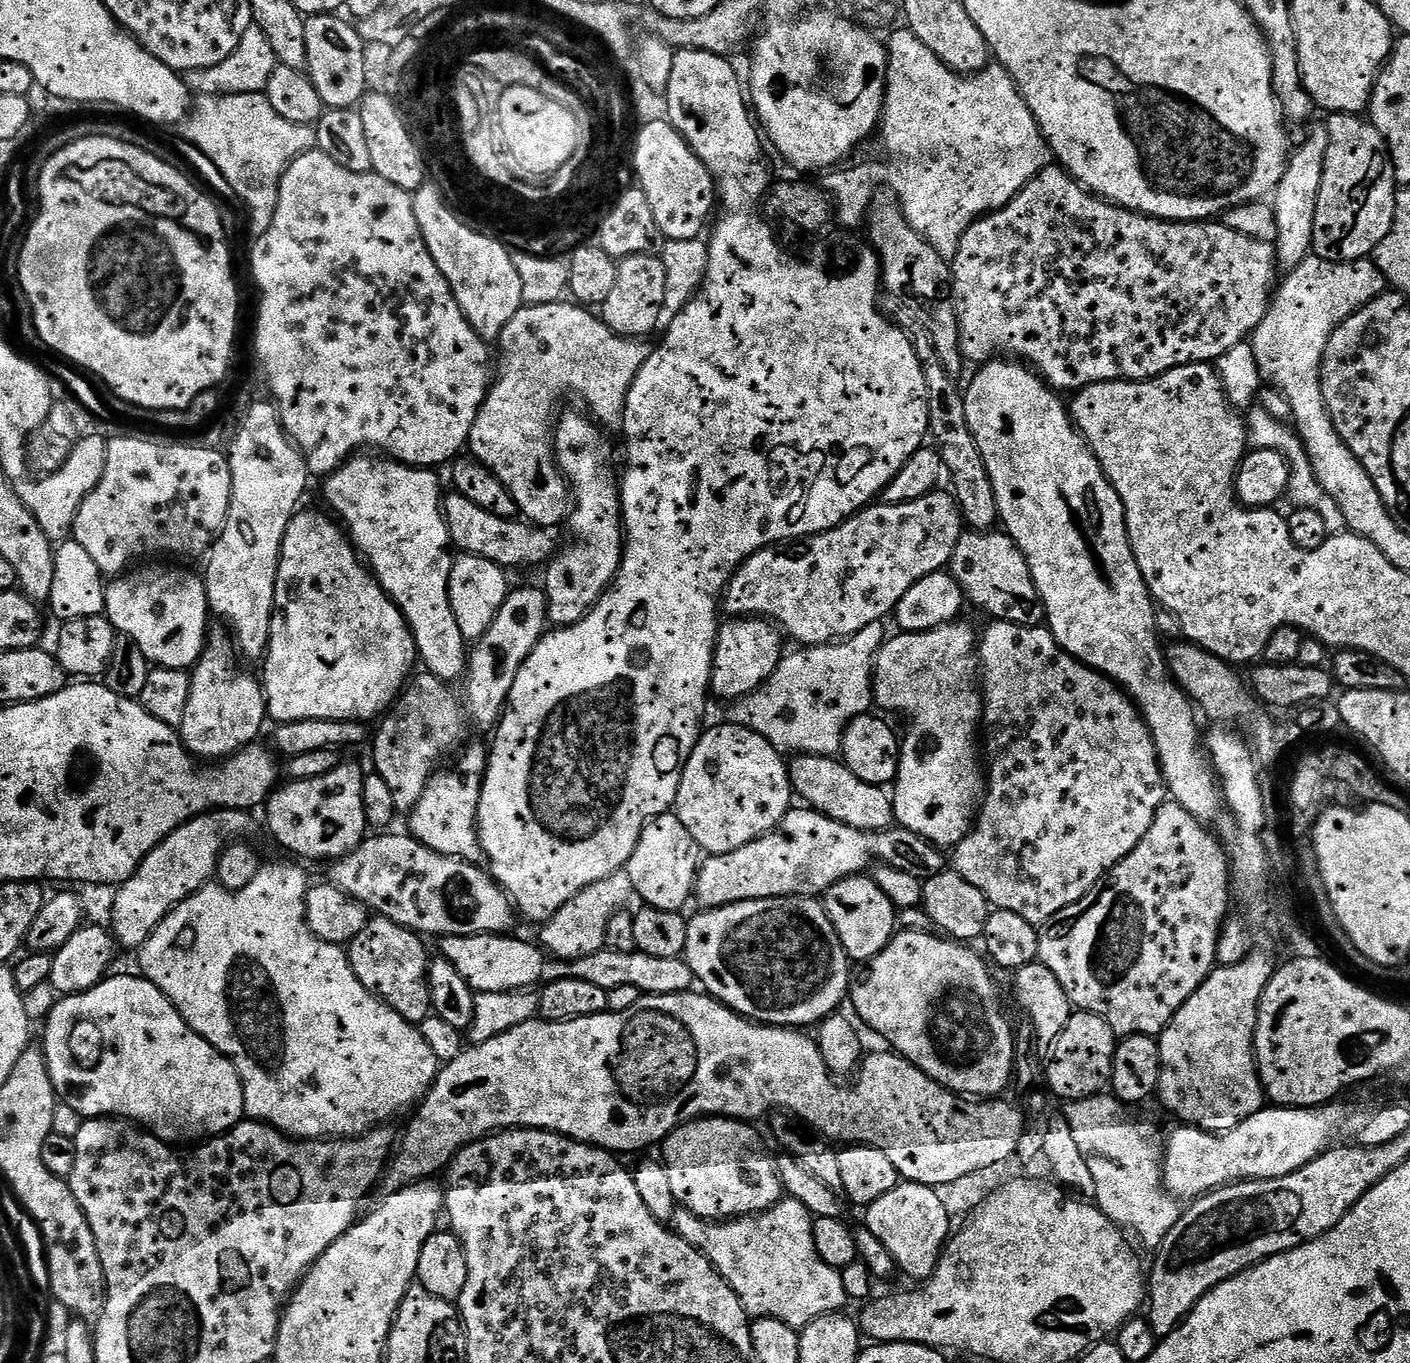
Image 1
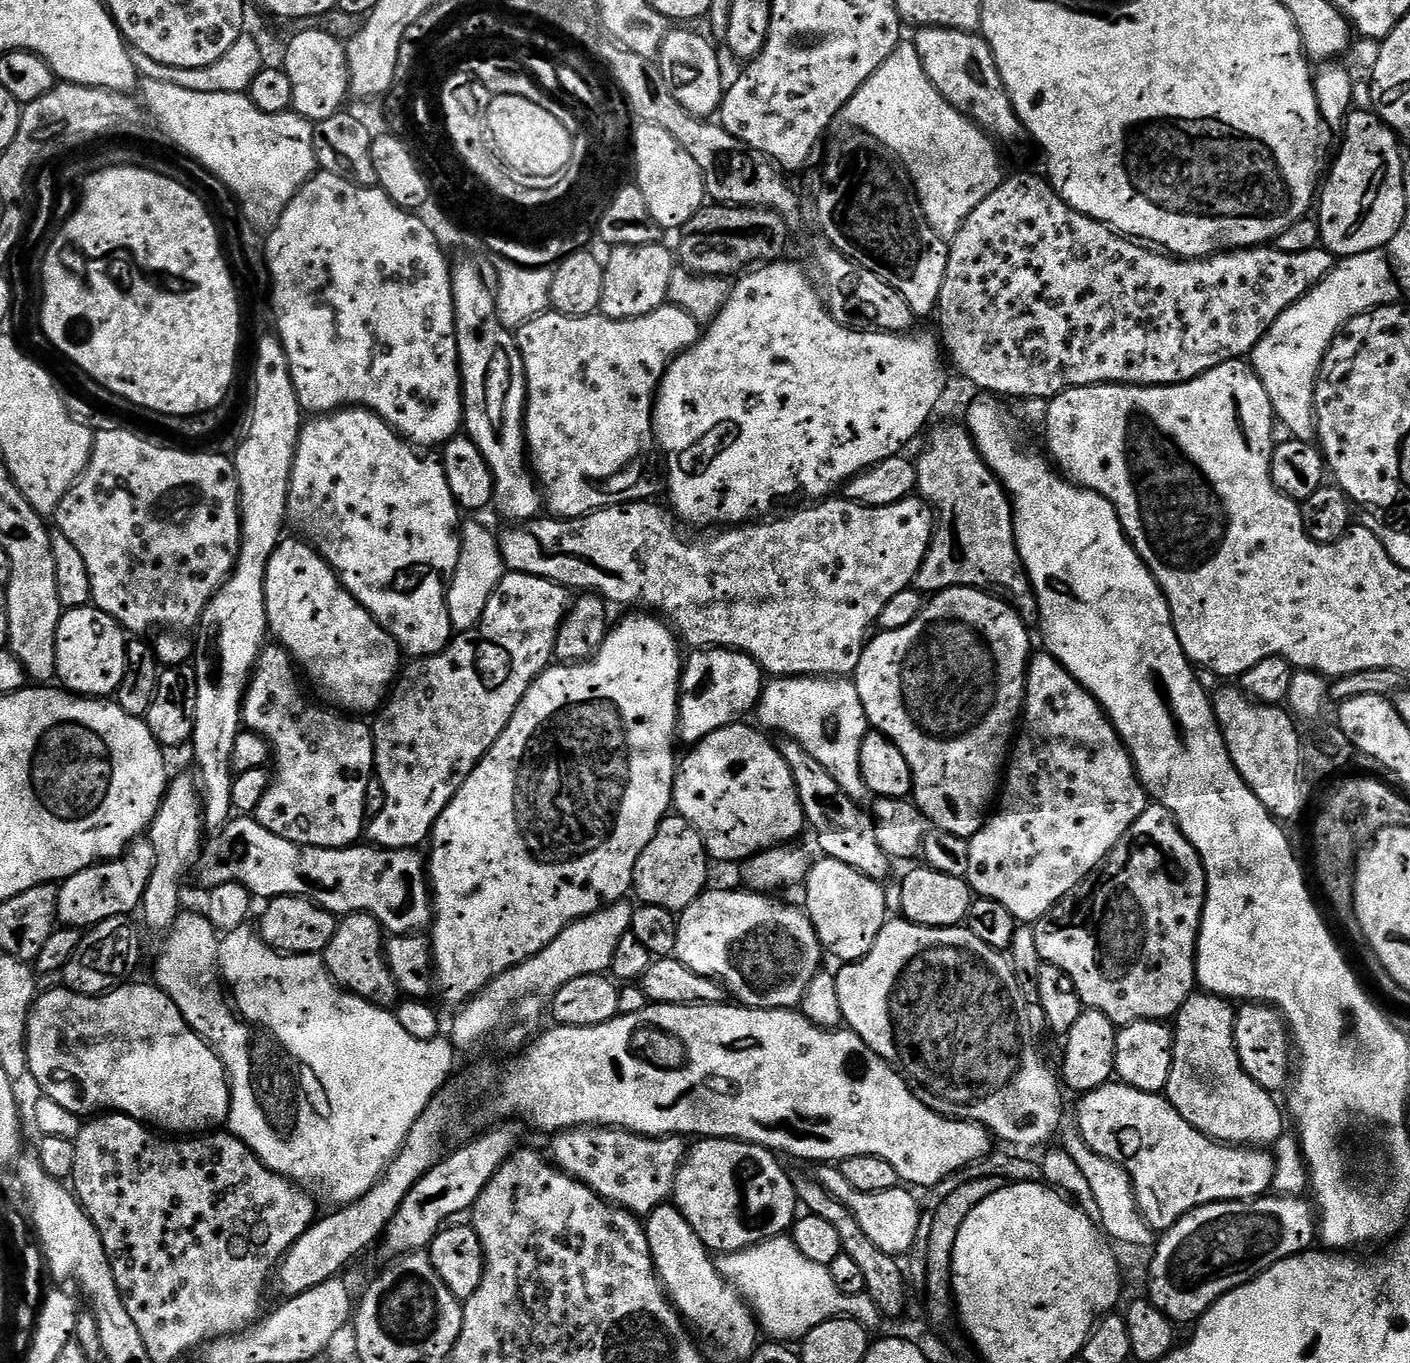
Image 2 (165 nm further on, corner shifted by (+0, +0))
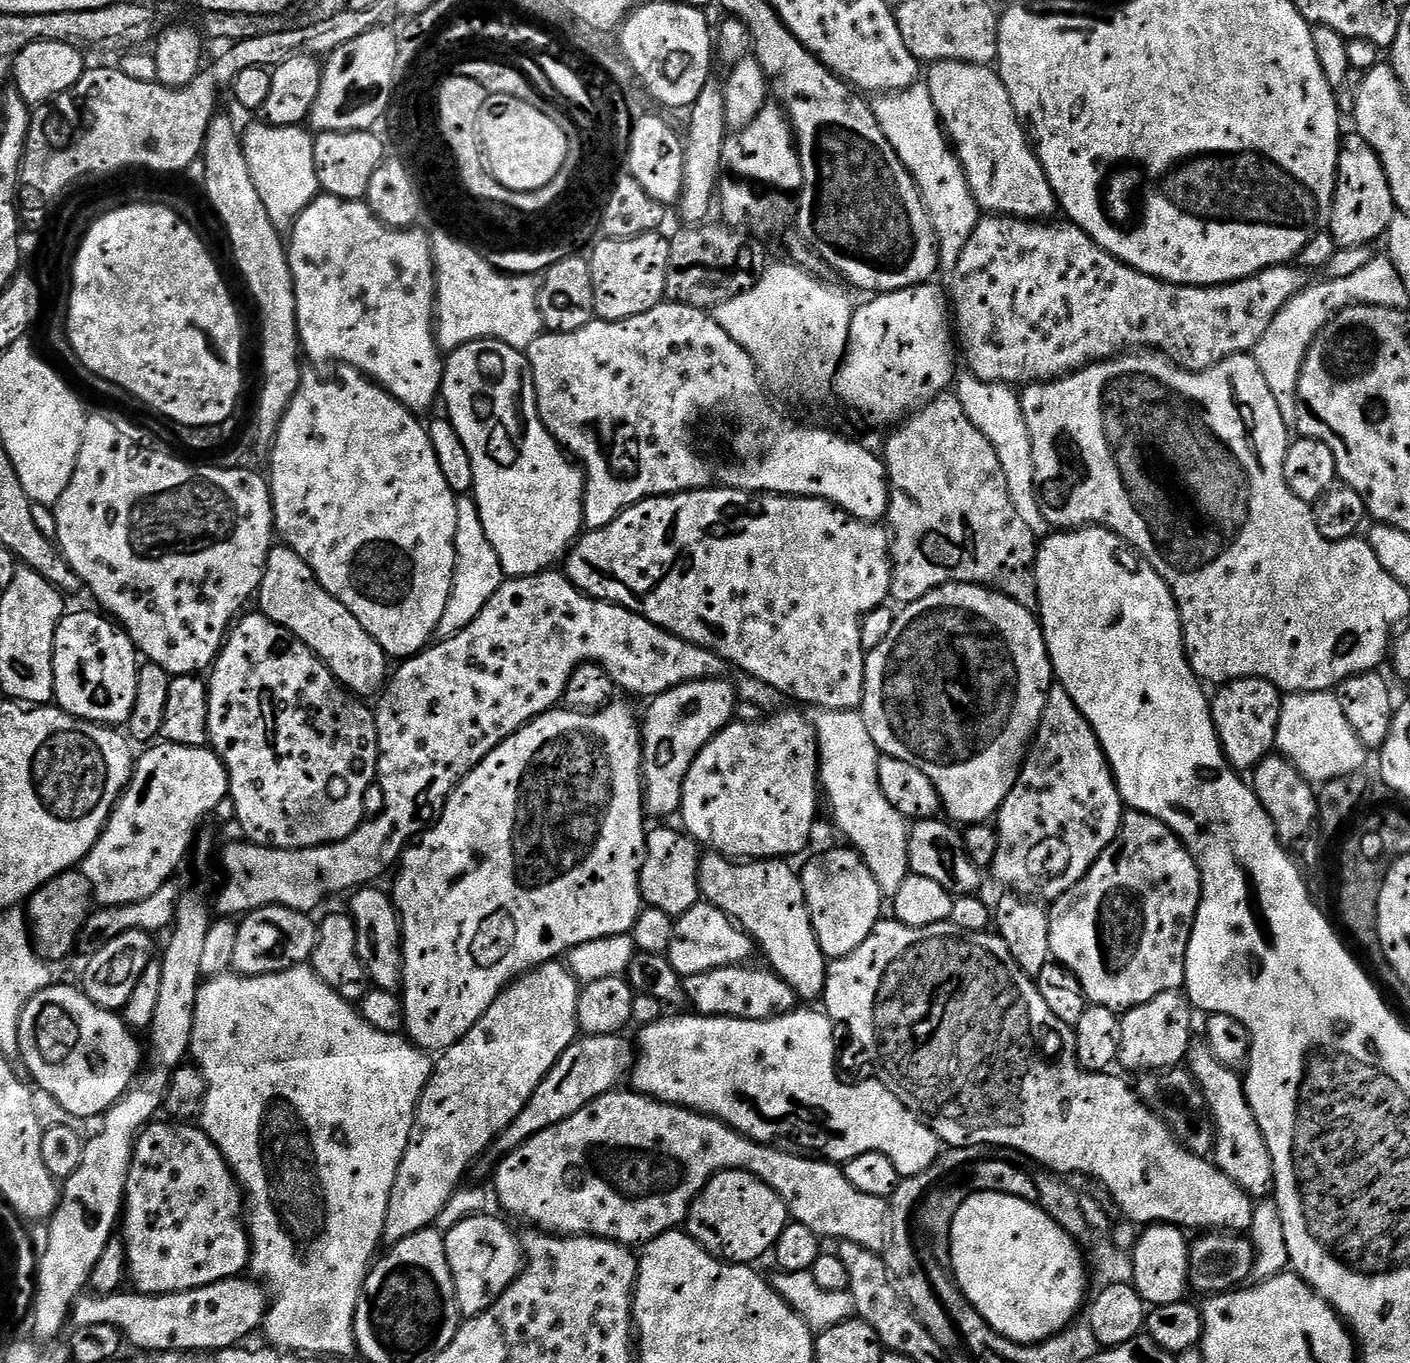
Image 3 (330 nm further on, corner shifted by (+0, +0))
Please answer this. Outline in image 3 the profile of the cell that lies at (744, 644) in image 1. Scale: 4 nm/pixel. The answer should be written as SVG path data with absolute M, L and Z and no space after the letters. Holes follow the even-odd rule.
M727 679L695 680L680 684L651 701L648 717L642 720L642 783L644 786L644 807L647 815L673 816L680 811L680 799L684 789L684 779L694 762L694 758L714 739L723 728L733 723L738 697L727 684Z

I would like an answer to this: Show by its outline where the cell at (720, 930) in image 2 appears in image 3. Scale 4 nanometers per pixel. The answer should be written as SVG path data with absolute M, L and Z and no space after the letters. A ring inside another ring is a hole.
M701 902L684 912L675 921L672 929L672 941L666 953L668 961L681 976L693 976L699 972L708 972L712 968L740 966L754 953L754 941L747 932L741 930L724 913L713 904Z

